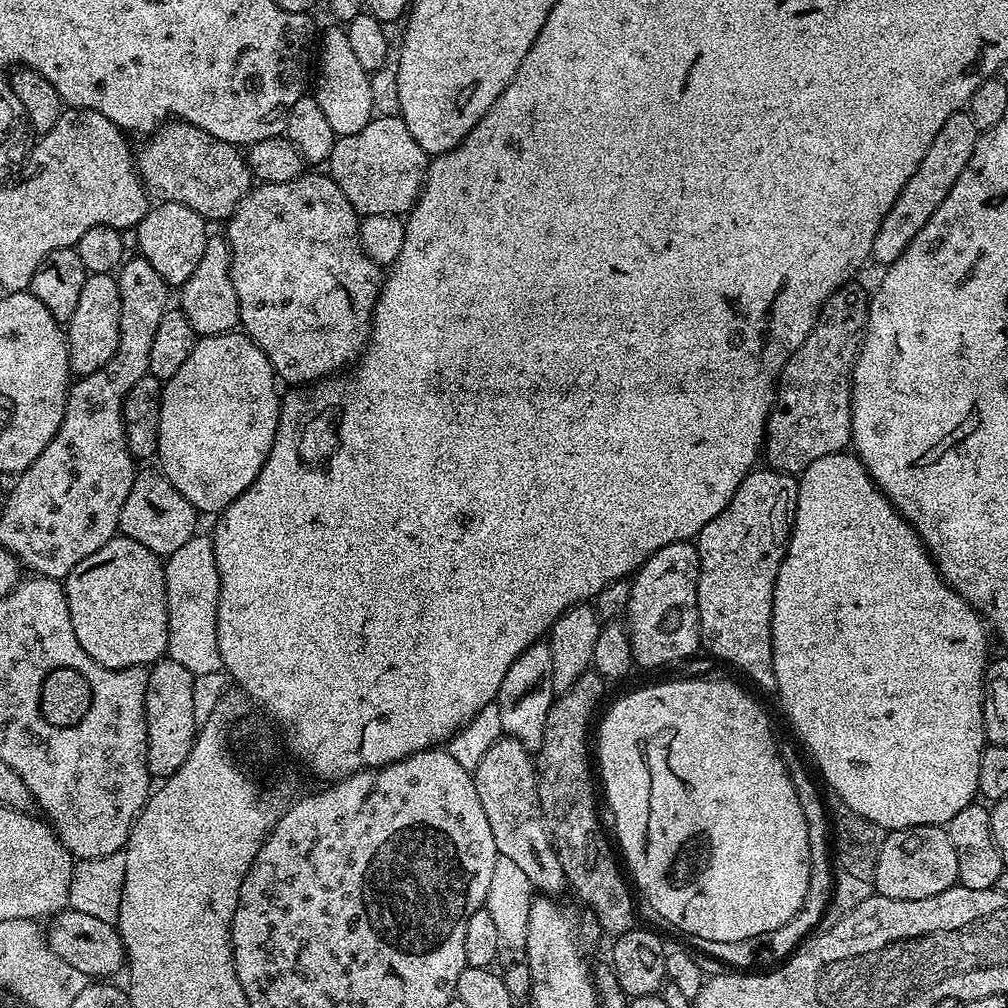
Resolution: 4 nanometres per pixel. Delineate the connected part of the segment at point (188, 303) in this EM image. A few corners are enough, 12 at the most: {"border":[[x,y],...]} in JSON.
{"border":[[209,235],[180,312],[197,337],[237,331],[232,248]]}

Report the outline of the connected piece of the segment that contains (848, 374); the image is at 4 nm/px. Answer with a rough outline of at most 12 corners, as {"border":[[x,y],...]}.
{"border":[[856,282],[826,298],[780,375],[762,456],[799,474],[851,445],[868,325]]}

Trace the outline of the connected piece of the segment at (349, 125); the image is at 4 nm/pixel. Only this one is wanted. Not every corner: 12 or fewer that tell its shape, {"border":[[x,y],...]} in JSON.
{"border":[[347,31],[318,40],[314,95],[337,137],[373,111]]}

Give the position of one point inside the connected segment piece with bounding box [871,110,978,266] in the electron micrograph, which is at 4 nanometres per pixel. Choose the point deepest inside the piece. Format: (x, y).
(951, 149)

